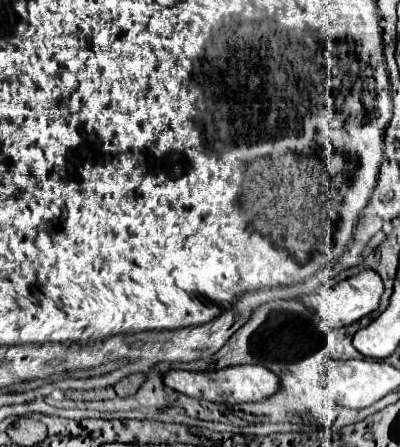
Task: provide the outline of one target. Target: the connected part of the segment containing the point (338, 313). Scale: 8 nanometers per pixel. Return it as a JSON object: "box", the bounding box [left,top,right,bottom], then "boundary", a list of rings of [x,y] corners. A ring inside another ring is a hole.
{"box":[309,269,383,329],"boundary":[[[363,269],[361,273],[357,273],[345,281],[339,281],[335,287],[331,287],[323,293],[315,293],[315,297],[309,295],[309,307],[315,309],[315,313],[321,319],[325,329],[337,329],[337,327],[351,325],[351,323],[359,321],[361,317],[369,315],[371,311],[375,311],[379,307],[381,295],[383,295],[383,281],[381,281],[379,273],[373,269]]]}

